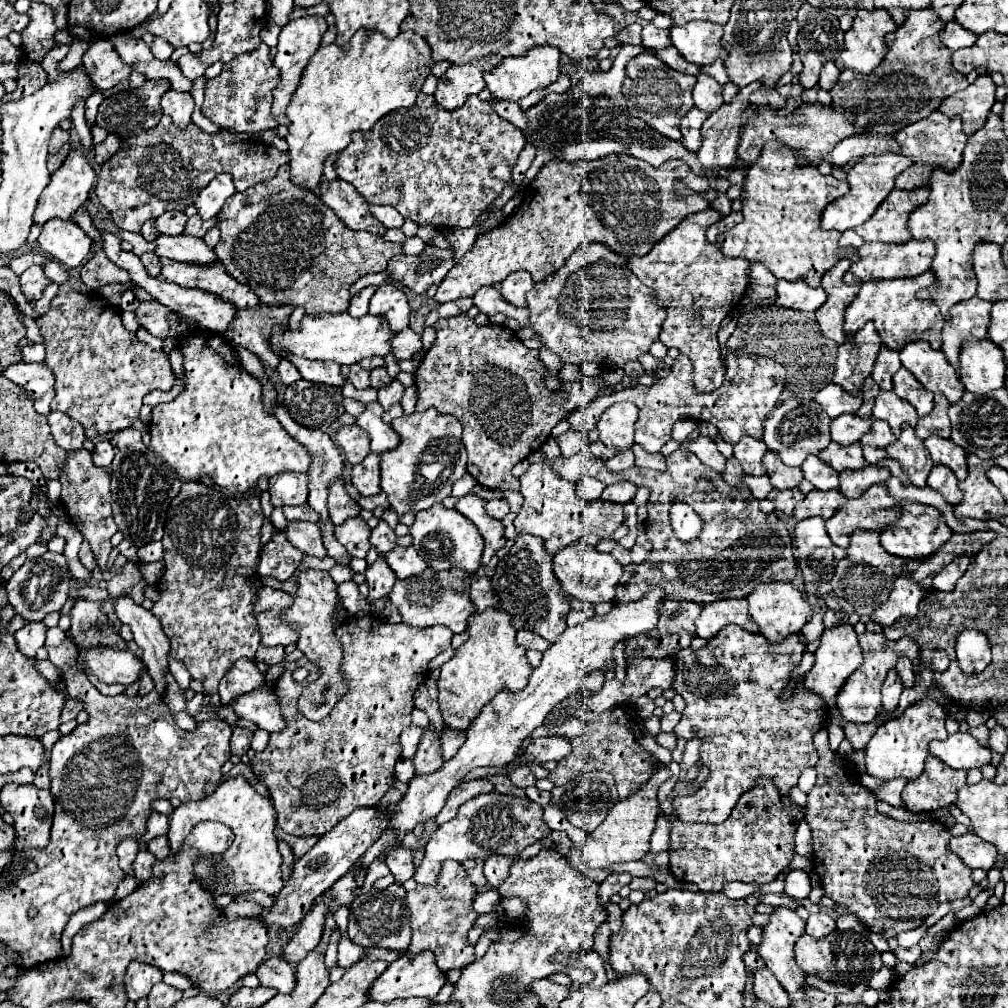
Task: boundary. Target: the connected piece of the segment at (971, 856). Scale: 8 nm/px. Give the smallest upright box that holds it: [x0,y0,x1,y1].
[949,832,999,870]

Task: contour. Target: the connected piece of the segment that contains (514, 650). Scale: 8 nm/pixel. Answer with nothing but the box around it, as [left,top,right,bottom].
[437,608,531,730]

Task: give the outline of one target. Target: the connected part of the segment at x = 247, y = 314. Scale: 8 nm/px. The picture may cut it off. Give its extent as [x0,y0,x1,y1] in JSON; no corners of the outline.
[227,304,291,370]

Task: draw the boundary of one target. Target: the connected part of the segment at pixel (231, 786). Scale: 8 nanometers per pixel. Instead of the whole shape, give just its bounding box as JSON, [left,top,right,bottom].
[167,776,283,898]

